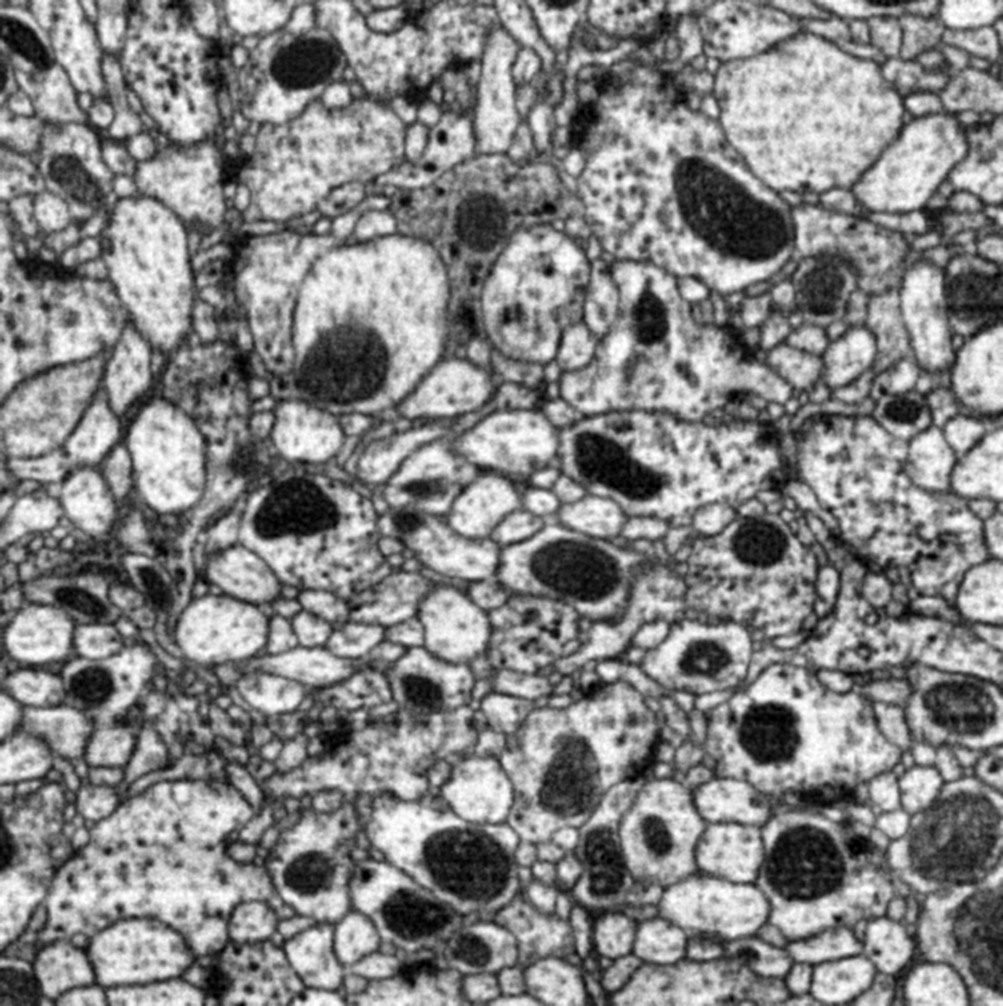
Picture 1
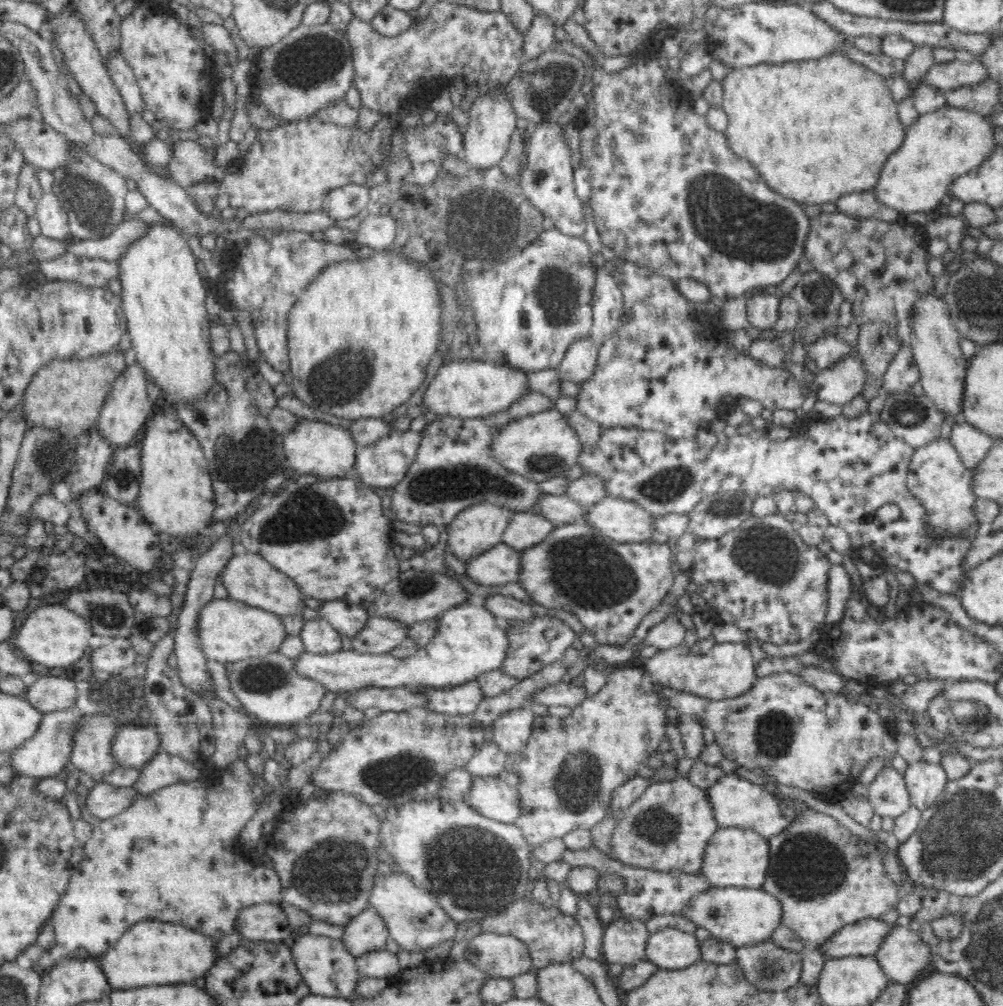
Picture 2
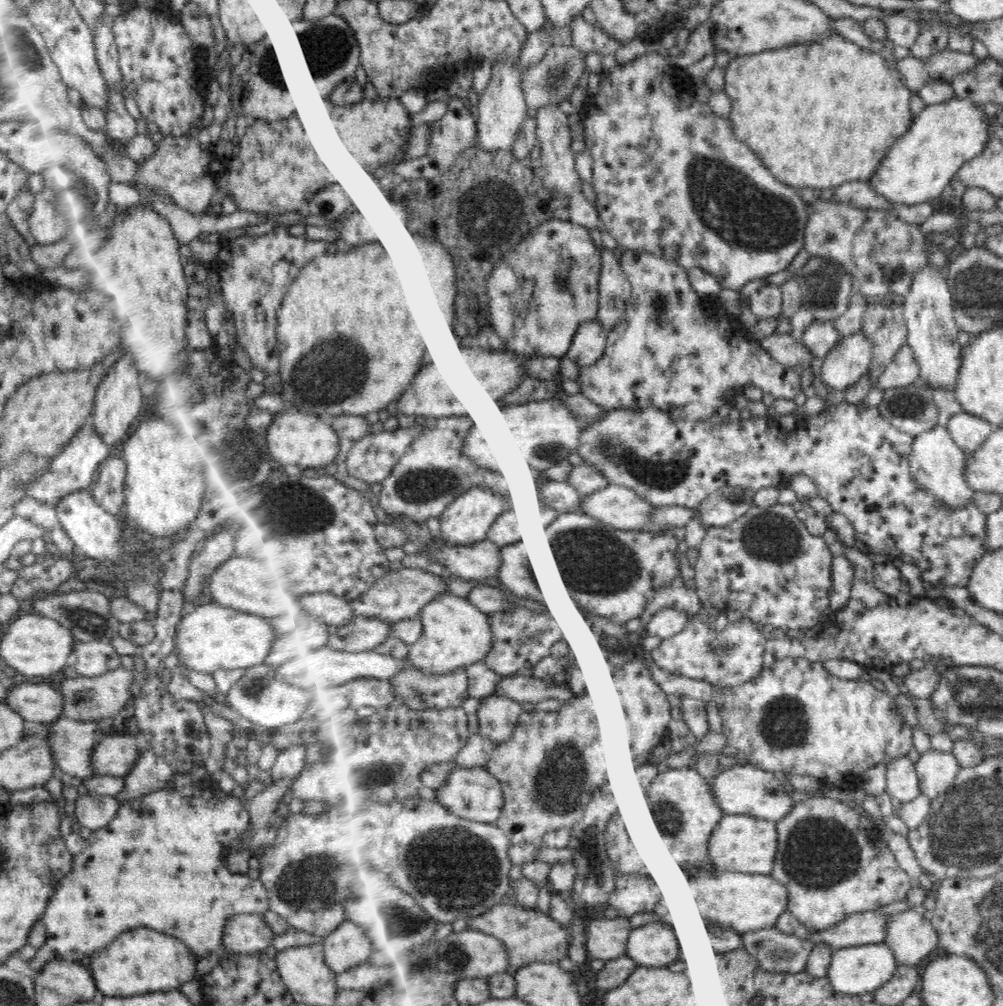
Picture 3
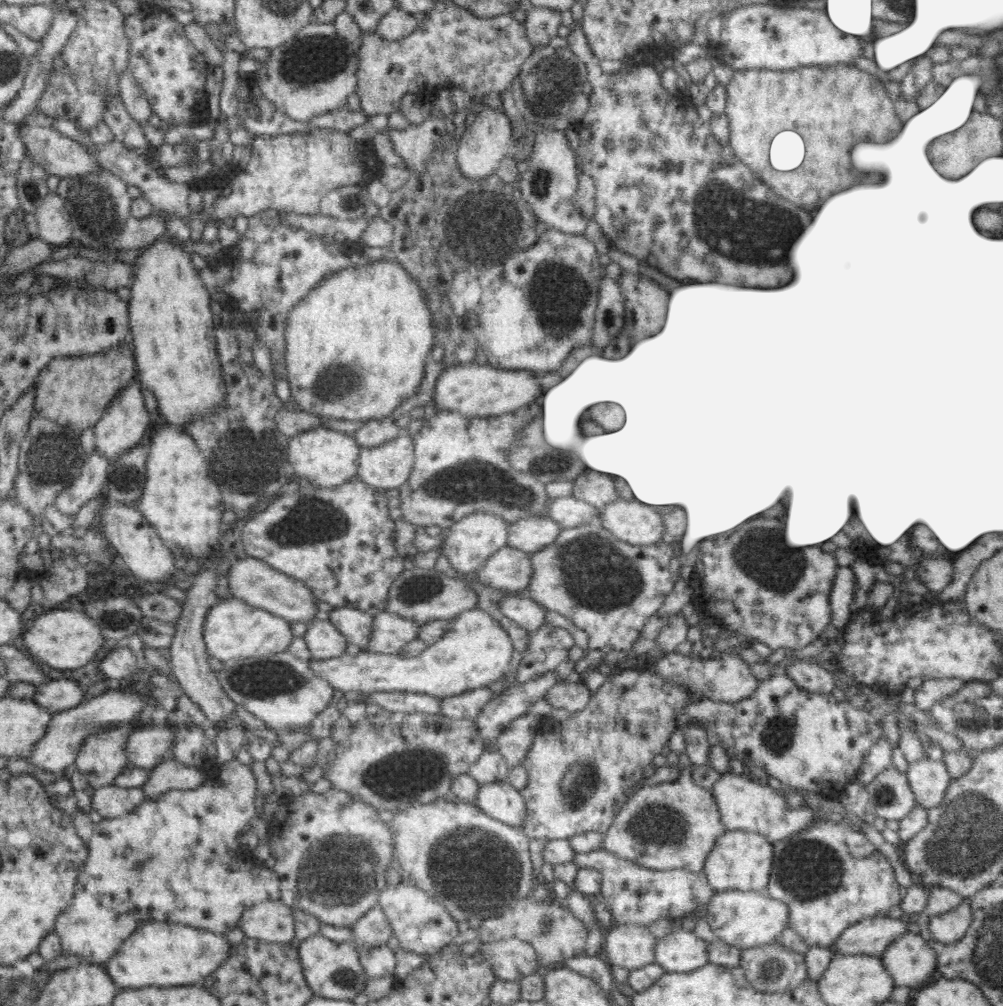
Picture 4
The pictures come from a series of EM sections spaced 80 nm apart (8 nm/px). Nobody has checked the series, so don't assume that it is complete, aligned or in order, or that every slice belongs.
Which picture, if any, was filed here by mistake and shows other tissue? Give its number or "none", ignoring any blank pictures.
none

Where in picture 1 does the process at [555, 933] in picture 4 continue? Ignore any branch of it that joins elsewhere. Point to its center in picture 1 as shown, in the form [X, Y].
[539, 936]

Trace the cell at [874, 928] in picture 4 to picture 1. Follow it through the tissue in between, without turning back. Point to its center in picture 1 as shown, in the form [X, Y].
[833, 944]

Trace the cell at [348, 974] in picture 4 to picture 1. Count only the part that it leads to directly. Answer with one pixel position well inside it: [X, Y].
[311, 954]

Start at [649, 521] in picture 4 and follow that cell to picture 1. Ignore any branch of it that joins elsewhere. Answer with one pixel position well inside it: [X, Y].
[595, 516]

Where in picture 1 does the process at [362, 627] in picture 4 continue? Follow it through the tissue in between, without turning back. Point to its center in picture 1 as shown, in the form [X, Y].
[330, 607]

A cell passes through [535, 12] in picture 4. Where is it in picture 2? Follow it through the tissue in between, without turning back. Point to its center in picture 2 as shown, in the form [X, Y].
[539, 38]

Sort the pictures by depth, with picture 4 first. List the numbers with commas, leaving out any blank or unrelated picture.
4, 2, 3, 1

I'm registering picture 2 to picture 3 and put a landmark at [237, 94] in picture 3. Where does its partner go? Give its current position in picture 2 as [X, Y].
[249, 95]

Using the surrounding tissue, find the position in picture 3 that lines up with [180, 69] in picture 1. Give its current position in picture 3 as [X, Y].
[170, 67]

